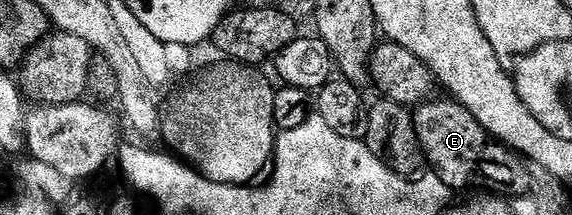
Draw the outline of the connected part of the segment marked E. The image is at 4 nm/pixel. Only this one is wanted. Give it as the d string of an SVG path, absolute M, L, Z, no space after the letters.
M430 99L412 110L421 152L425 154L426 162L430 166L433 164L432 172L441 177L443 183L454 191L474 185L475 188L481 189L477 191L488 191L505 199L528 198L535 188L535 182L532 173L534 170L525 158L495 140L478 123L475 115L471 115L471 111L457 100L437 100Z

